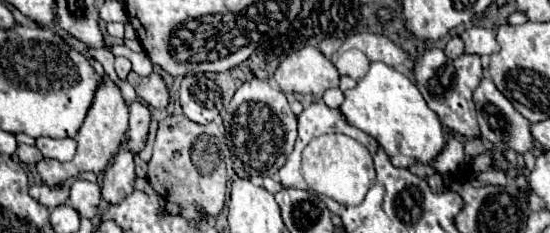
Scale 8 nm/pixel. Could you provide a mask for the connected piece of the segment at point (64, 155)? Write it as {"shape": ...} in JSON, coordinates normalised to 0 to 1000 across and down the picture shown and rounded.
{"shape":[[[69,588],[65,631],[76,648],[80,674],[105,682],[105,691],[127,691],[138,648],[135,597],[95,597],[95,588]]]}

